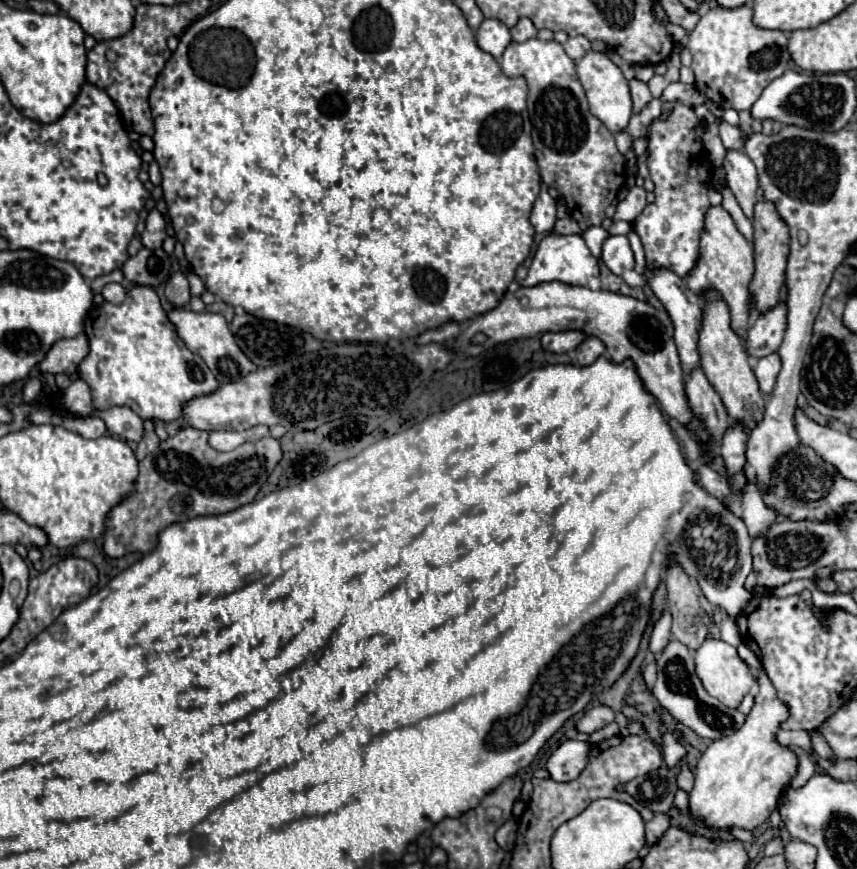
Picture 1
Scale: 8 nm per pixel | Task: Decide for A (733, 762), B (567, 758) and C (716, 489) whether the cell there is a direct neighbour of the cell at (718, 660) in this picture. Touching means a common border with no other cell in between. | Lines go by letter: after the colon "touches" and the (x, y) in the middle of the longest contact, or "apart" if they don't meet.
A: touches (755, 678)
B: apart
C: apart

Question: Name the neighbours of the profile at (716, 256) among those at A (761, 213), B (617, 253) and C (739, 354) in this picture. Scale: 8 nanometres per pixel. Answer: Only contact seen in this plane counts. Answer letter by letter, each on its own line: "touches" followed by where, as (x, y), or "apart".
A: touches (751, 278)
B: apart
C: touches (727, 308)

